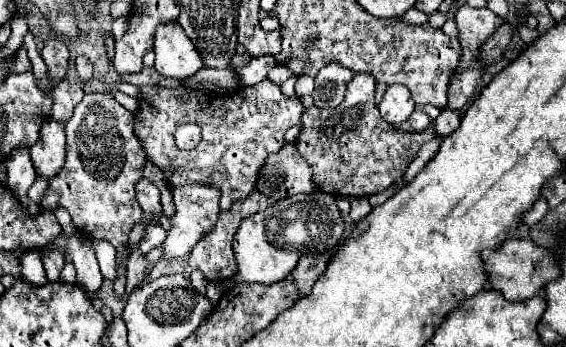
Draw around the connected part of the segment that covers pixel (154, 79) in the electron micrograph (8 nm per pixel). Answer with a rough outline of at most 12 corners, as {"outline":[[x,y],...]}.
{"outline":[[143,67],[123,81],[133,85],[177,87],[179,80],[159,77],[153,67]]}

